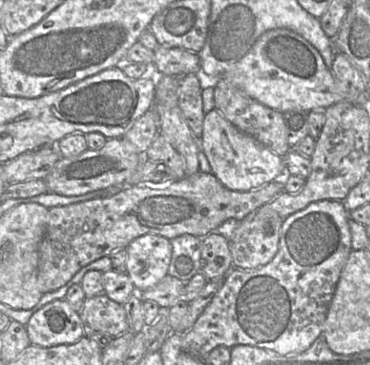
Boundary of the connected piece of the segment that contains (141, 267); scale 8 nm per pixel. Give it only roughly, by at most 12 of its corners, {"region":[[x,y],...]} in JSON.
{"region":[[146,234],[127,247],[126,273],[143,292],[168,275],[171,241]]}

